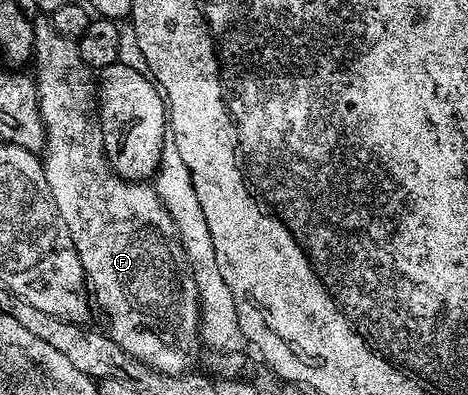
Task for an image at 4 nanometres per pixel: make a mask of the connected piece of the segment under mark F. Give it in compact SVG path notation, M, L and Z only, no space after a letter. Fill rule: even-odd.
M38 20L35 25L33 55L35 66L37 65L37 112L39 121L45 124L46 154L44 153L43 164L47 187L51 187L55 207L59 207L63 223L67 223L67 231L71 231L71 243L75 243L79 263L83 263L92 304L96 308L98 305L102 315L109 320L107 332L113 342L123 347L123 351L127 351L136 361L142 361L150 369L156 369L158 373L184 375L194 368L193 353L189 349L199 345L201 304L175 223L152 184L124 181L109 166L109 160L105 158L101 126L95 120L99 109L99 85L94 70L83 63L76 40L60 37L48 20ZM152 329L158 329L162 338L156 337ZM172 337L181 349L169 349L165 341Z

